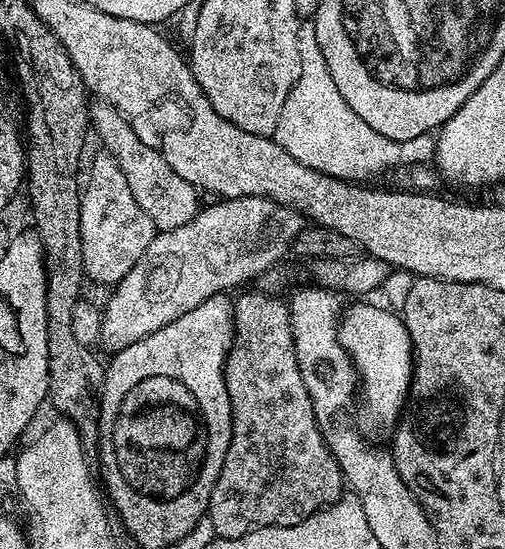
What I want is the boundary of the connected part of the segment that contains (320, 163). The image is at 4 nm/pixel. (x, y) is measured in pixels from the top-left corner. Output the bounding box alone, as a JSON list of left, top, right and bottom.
[274,20,436,181]

